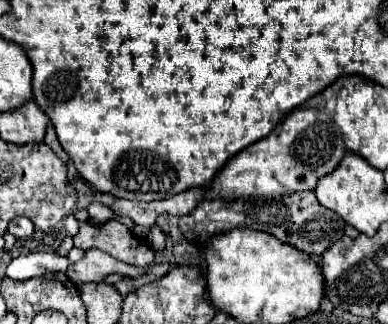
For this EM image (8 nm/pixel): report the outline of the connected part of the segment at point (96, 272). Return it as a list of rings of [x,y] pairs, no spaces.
[[[88,249],[80,261],[68,265],[66,275],[76,285],[82,285],[82,283],[90,283],[90,281],[104,281],[110,273],[126,273],[128,277],[138,277],[138,275],[146,273],[148,269],[150,267],[140,271],[140,267],[128,267],[126,263],[112,259],[108,253],[104,253],[100,249]]]

